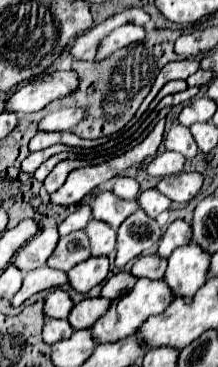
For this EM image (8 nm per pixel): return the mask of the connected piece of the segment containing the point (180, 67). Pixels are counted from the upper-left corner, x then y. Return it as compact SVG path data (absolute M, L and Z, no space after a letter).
M196 59L172 61L172 63L168 63L166 67L162 67L162 71L158 73L158 77L156 77L156 81L154 81L154 85L152 85L152 89L150 89L150 93L148 93L148 97L144 99L144 103L142 103L140 109L146 109L146 107L152 103L152 99L158 95L158 91L160 91L168 81L172 81L172 79L188 79L192 73L198 71L198 67L200 67L200 63L198 63Z

